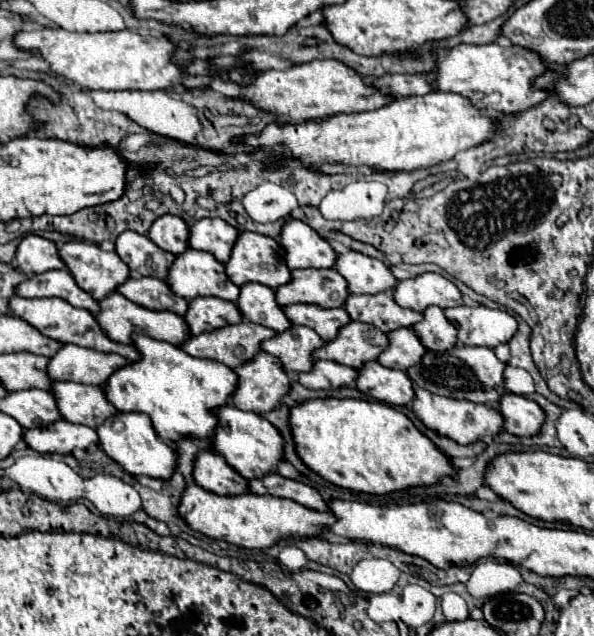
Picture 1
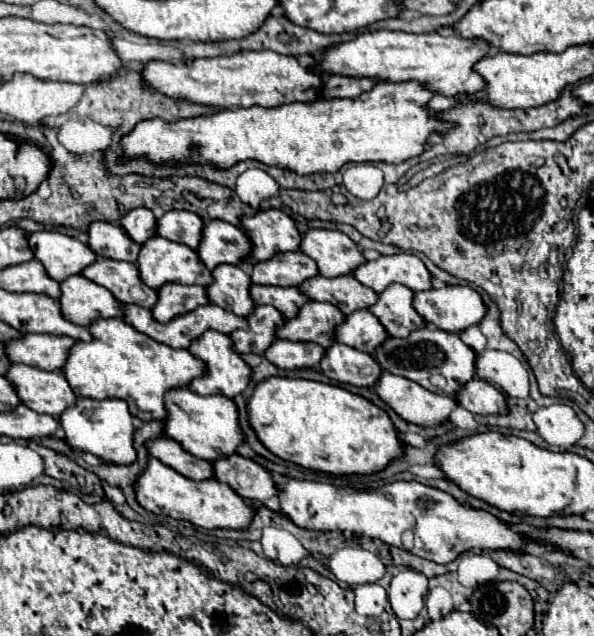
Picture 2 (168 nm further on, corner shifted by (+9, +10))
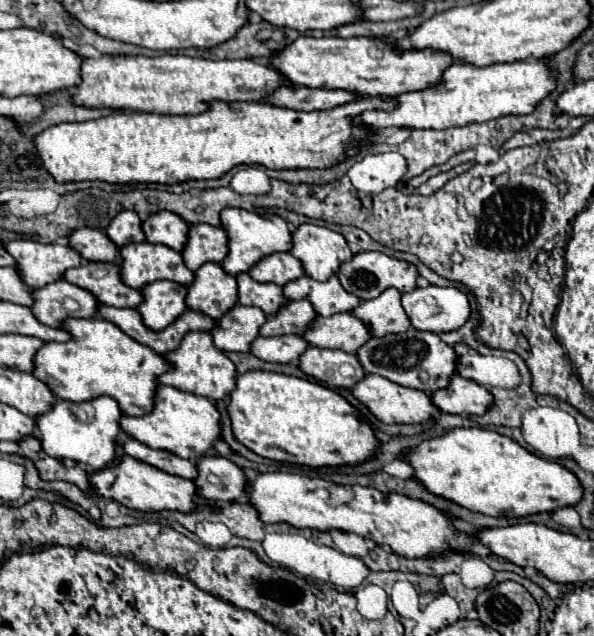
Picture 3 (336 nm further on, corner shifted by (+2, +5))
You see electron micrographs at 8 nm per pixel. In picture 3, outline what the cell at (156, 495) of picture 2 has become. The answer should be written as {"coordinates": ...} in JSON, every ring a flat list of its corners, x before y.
{"coordinates":[[123,455,123,461,117,465,113,463,111,467,105,467,97,473,89,475,91,485,97,489,99,495,115,499,117,503,129,507,129,509,137,509,143,513,151,513,151,511,181,511,181,513,193,513,197,509,197,487,193,481,177,477,177,475,169,475,149,463,143,463,139,459,133,459,129,455]]}

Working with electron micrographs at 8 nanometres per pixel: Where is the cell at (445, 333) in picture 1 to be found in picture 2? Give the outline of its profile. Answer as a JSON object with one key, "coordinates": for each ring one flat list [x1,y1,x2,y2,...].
{"coordinates":[[390,284,390,288,378,294,376,304,372,304,368,312,380,320,388,336,406,338,412,330,426,326,426,322,412,308,412,296,414,292,410,288,402,284]]}

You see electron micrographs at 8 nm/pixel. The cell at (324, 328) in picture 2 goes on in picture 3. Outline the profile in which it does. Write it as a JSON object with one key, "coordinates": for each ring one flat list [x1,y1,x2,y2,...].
{"coordinates":[[291,301,281,313,267,319,261,327,263,337,281,337,281,335,303,335,309,325,317,319,317,311,309,301]]}

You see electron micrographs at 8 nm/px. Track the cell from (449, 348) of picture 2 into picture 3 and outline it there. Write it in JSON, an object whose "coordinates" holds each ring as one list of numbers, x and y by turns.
{"coordinates":[[409,329,393,337,373,337,357,351,357,359,367,373,377,373,393,383,411,389,421,389,425,393,449,387,449,381,457,373,459,363,459,355,455,353,455,349,447,345,437,333,417,329]]}

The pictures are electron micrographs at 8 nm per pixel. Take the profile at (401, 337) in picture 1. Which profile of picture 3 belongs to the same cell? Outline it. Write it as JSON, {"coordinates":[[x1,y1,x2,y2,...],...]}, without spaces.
{"coordinates":[[337,313,331,317,317,317,303,335,313,347,341,349,357,353,373,335,369,327,351,313]]}

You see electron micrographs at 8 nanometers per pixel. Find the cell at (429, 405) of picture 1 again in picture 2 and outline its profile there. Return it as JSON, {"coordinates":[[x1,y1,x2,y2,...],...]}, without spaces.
{"coordinates":[[390,372,380,374,372,392,376,392,402,420,418,426,436,426,448,420,448,414,458,406,454,398,426,392,420,384,402,376,390,376]]}

